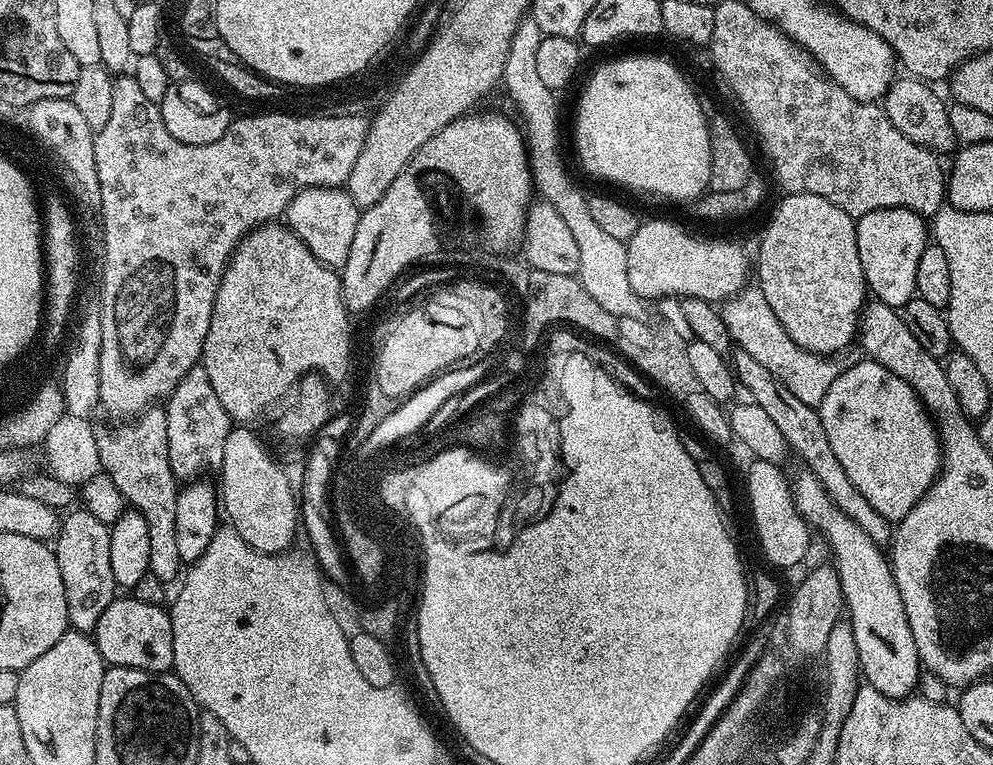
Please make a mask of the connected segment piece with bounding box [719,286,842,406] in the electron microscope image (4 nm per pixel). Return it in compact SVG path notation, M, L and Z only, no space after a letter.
M745 287L729 300L723 301L719 311L737 349L750 354L759 365L766 366L770 374L782 382L799 401L820 405L822 398L826 398L826 390L830 390L831 383L842 370L842 364L836 361L839 359L798 346L798 342L794 342L794 338L782 330L782 322L778 322L774 310L770 310L770 302L766 302L759 287Z

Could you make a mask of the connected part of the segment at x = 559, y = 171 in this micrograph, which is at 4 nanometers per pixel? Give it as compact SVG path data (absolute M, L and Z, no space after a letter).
M531 18L521 20L506 54L506 70L502 81L502 88L508 91L509 98L516 103L517 110L524 118L522 128L526 133L528 163L532 166L535 191L544 194L543 199L550 206L554 206L558 214L562 214L566 226L570 226L570 234L574 234L574 242L578 245L578 279L586 294L595 298L598 306L610 310L614 317L643 317L646 301L634 294L634 290L630 290L629 274L626 270L627 243L600 229L596 219L590 214L586 192L572 181L572 176L564 165L564 156L560 153L560 108L556 105L558 96L538 78L538 42L542 42L543 37L538 30L538 22Z

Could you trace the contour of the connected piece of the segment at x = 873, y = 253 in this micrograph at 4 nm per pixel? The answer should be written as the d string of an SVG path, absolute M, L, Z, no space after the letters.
M905 208L874 210L856 220L856 237L869 293L886 306L904 308L906 302L916 296L918 258L922 258L922 250L930 243L930 228L925 217Z

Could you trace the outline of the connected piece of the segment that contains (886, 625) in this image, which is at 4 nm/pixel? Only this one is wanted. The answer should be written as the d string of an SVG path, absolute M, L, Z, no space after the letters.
M800 470L796 480L794 476L790 485L792 497L796 500L796 506L804 521L827 539L831 552L830 558L839 574L842 586L846 616L852 622L854 642L858 642L860 671L867 687L886 694L892 700L903 700L913 695L920 682L922 665L918 650L914 646L914 634L910 634L910 626L906 618L906 610L902 606L902 598L898 594L898 586L894 582L891 563L886 559L885 553L884 556L880 553L883 552L881 547L873 543L870 536L862 530L862 526L857 526L850 518L846 518L846 514L842 514L842 510L838 510L838 506L834 506L834 502L826 494L822 482L818 482L818 478L814 478L812 472Z

